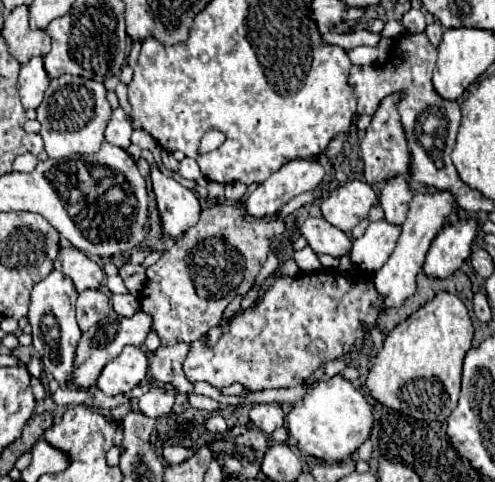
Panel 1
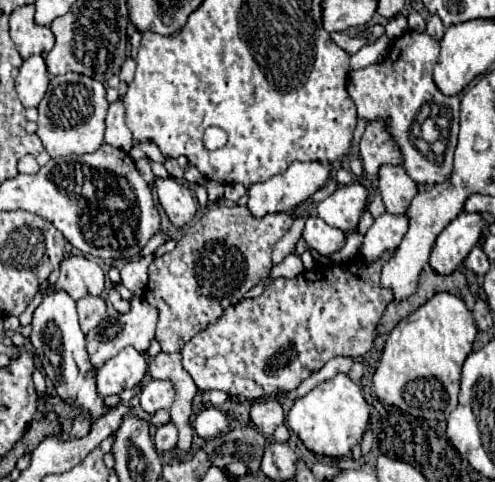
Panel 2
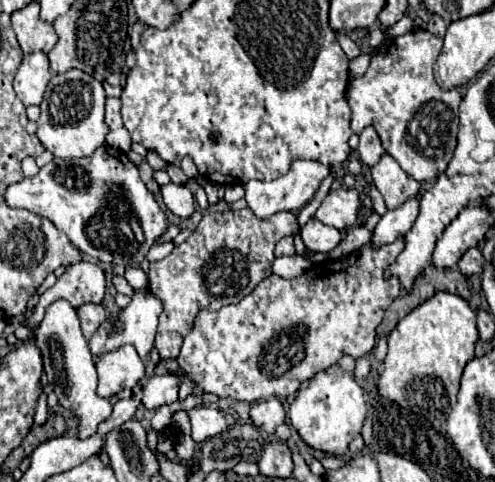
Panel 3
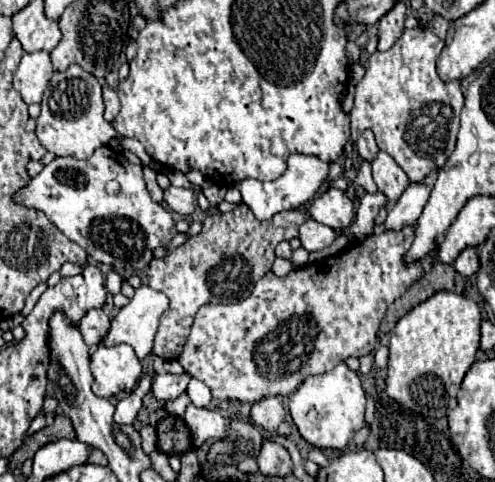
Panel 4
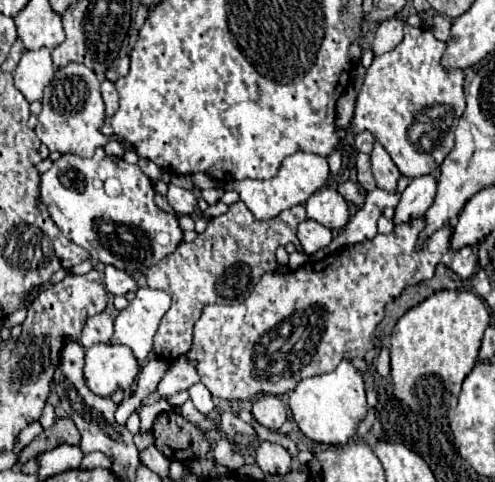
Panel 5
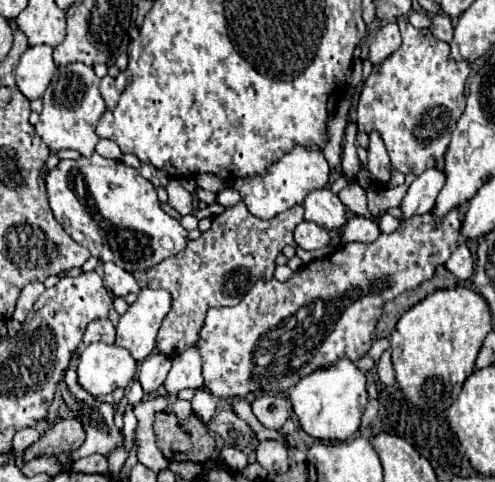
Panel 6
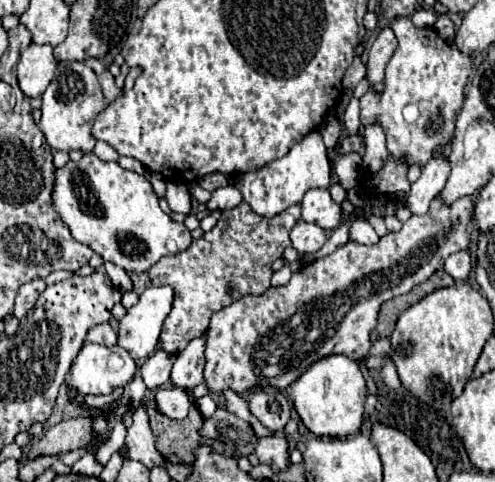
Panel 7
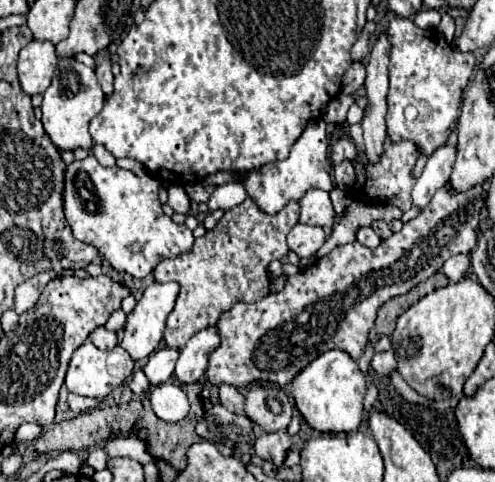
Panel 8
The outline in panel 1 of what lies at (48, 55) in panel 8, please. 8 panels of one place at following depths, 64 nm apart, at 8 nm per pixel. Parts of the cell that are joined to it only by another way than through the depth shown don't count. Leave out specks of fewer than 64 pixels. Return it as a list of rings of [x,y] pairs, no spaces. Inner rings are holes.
[[[32,58],[20,68],[20,78],[18,78],[18,90],[20,90],[20,100],[24,110],[36,110],[44,98],[44,92],[48,88],[48,74],[44,70],[42,58]]]

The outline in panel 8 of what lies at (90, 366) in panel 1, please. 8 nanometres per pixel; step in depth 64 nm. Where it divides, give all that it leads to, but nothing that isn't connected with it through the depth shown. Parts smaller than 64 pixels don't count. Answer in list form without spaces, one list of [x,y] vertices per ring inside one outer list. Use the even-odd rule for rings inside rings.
[[[166,282],[166,284],[152,284],[144,290],[142,298],[138,300],[136,308],[128,314],[126,318],[126,324],[124,324],[124,336],[120,340],[120,346],[132,356],[132,360],[144,360],[148,358],[156,346],[160,344],[162,340],[162,334],[164,334],[164,324],[166,324],[166,318],[168,314],[172,312],[174,308],[174,300],[178,296],[178,284],[176,282]]]

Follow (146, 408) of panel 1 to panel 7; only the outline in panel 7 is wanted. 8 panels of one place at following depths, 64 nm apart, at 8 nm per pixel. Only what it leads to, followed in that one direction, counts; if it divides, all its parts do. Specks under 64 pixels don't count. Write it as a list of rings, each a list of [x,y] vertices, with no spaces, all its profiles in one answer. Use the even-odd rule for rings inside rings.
[[[204,336],[194,338],[184,352],[180,352],[176,356],[176,362],[172,366],[172,374],[170,374],[170,382],[176,388],[184,388],[184,390],[192,390],[198,384],[204,382],[202,370],[204,370]]]

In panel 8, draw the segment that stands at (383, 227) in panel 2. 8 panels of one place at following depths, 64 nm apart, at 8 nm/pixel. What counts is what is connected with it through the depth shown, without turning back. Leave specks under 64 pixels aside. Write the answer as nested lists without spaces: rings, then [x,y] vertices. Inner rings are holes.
[[[444,144],[440,146],[426,162],[422,176],[416,180],[412,188],[412,202],[418,210],[424,210],[430,202],[430,198],[440,190],[452,172],[452,164],[456,160],[456,146]]]

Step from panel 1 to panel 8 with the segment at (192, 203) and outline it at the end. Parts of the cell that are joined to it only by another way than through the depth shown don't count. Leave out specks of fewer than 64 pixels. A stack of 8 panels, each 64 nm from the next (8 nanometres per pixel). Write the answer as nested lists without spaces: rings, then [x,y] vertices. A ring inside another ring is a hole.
[[[174,184],[168,186],[168,204],[172,206],[174,212],[188,214],[190,210],[190,198],[182,186],[174,186]]]

